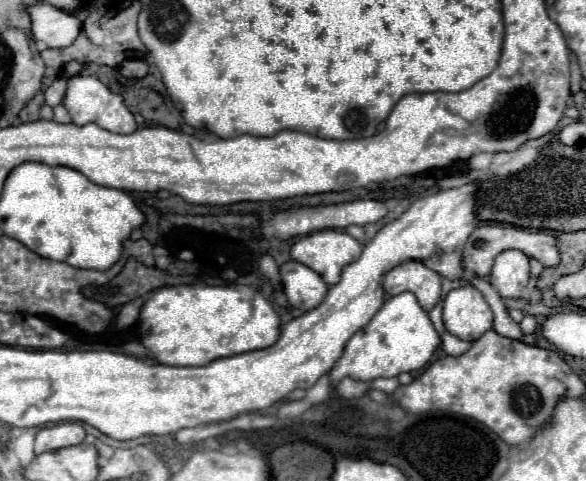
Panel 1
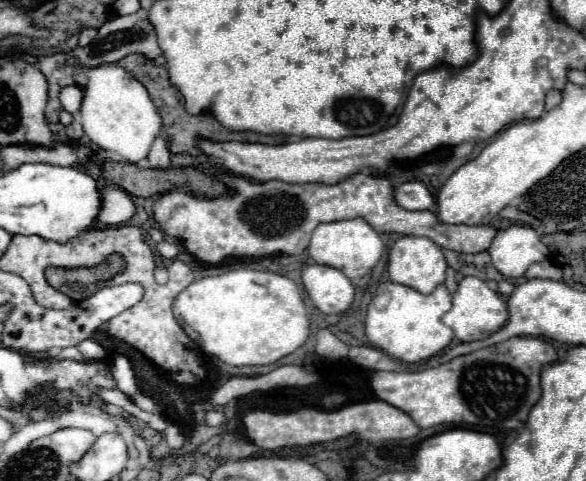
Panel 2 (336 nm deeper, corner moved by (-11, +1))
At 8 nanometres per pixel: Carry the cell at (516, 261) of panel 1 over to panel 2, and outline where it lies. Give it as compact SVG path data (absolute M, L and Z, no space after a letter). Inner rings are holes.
M525 225L499 229L489 247L493 265L507 279L519 279L529 265L547 259L549 249L541 243L537 231Z

